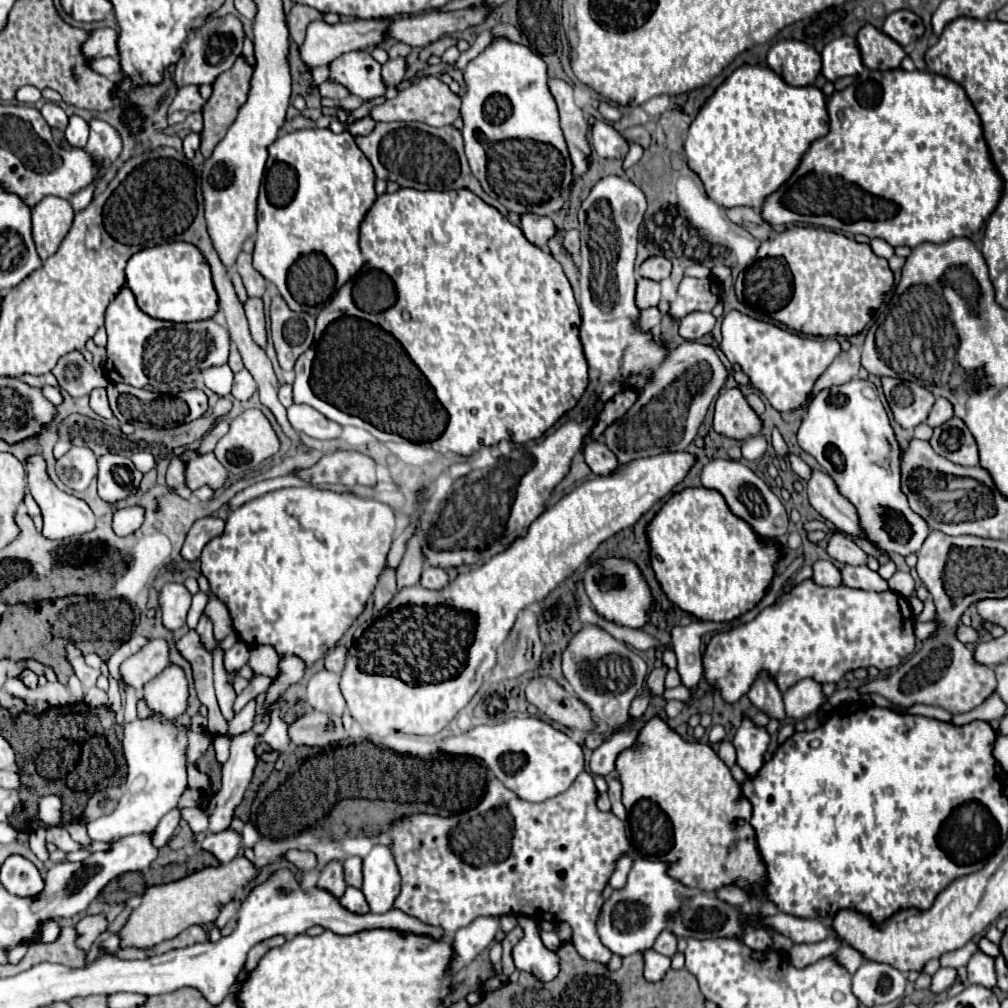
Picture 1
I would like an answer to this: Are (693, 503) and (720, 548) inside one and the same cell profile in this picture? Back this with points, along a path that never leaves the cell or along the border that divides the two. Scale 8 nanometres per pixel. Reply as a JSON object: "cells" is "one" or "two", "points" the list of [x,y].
{"cells":"one","points":[[717,541]]}

